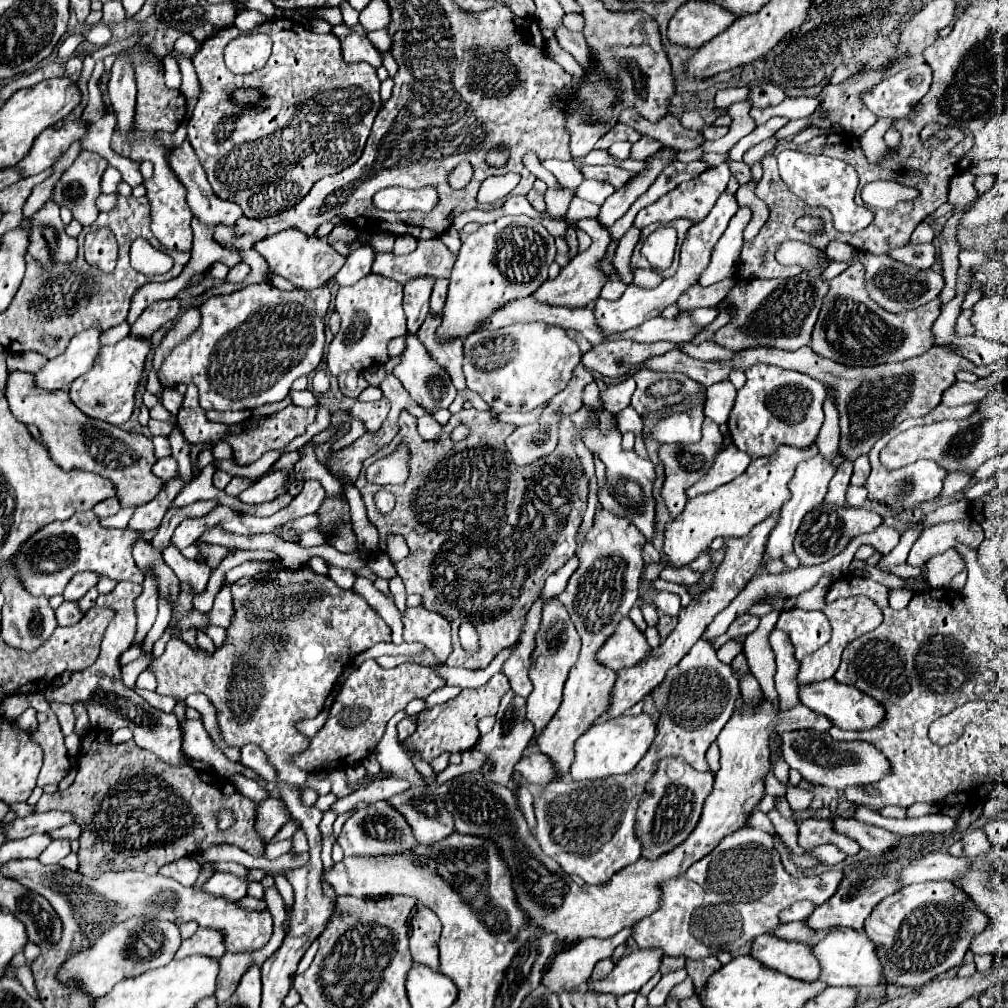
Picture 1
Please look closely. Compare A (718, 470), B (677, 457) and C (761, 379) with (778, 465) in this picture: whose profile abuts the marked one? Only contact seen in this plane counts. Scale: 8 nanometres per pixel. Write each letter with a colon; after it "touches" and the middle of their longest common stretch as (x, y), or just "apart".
A: touches (724, 483)
B: touches (683, 510)
C: touches (785, 445)

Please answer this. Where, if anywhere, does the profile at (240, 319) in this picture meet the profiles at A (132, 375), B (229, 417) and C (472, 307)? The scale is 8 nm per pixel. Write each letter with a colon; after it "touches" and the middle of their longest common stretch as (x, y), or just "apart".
A: apart
B: touches (229, 410)
C: apart

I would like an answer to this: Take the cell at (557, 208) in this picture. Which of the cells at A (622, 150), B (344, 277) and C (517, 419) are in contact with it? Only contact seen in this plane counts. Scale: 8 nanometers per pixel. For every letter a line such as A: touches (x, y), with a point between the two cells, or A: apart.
A: apart
B: apart
C: apart

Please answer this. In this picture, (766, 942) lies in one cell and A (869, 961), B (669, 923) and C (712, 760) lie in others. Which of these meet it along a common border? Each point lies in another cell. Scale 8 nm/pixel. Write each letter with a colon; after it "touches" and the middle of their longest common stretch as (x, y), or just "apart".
A: touches (817, 961)
B: touches (762, 934)
C: apart

